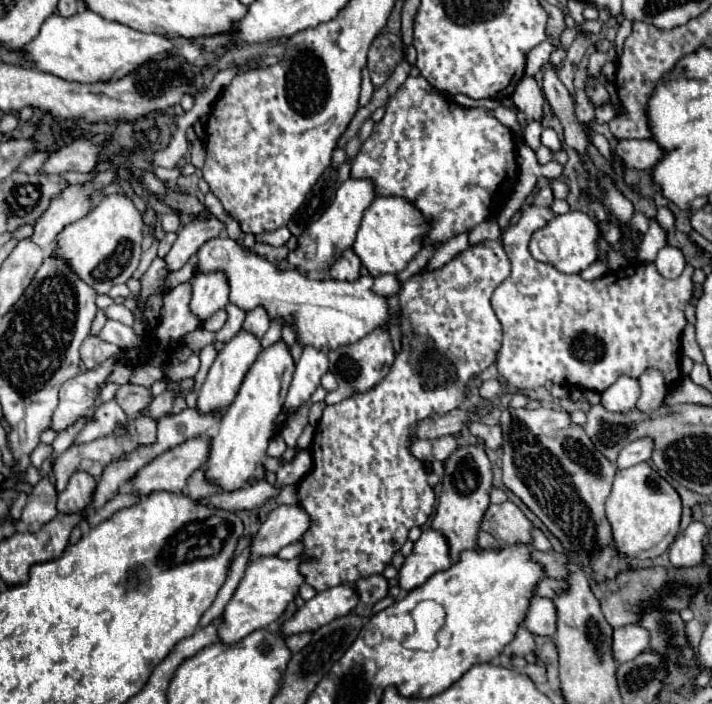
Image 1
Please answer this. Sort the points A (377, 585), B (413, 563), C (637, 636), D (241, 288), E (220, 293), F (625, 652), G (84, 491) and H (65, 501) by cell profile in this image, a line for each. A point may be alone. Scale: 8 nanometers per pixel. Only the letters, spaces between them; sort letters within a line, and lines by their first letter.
A
B
C F
D
E
G H

